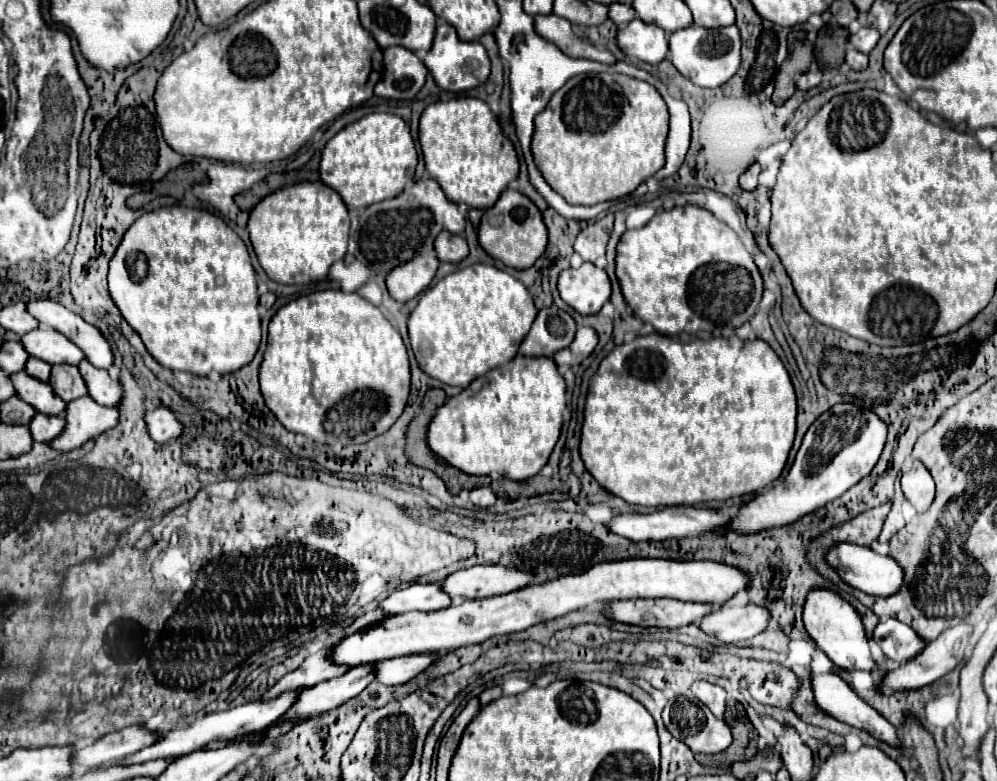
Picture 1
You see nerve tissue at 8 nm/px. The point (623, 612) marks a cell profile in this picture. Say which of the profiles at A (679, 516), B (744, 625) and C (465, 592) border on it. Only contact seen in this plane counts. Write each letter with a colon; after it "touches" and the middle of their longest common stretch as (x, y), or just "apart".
A: apart
B: touches (704, 615)
C: apart

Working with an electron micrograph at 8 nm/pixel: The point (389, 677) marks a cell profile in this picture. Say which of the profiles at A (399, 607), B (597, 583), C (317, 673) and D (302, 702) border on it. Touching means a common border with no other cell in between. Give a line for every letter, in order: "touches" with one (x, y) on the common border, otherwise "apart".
A: apart
B: touches (404, 655)
C: apart
D: touches (372, 675)

